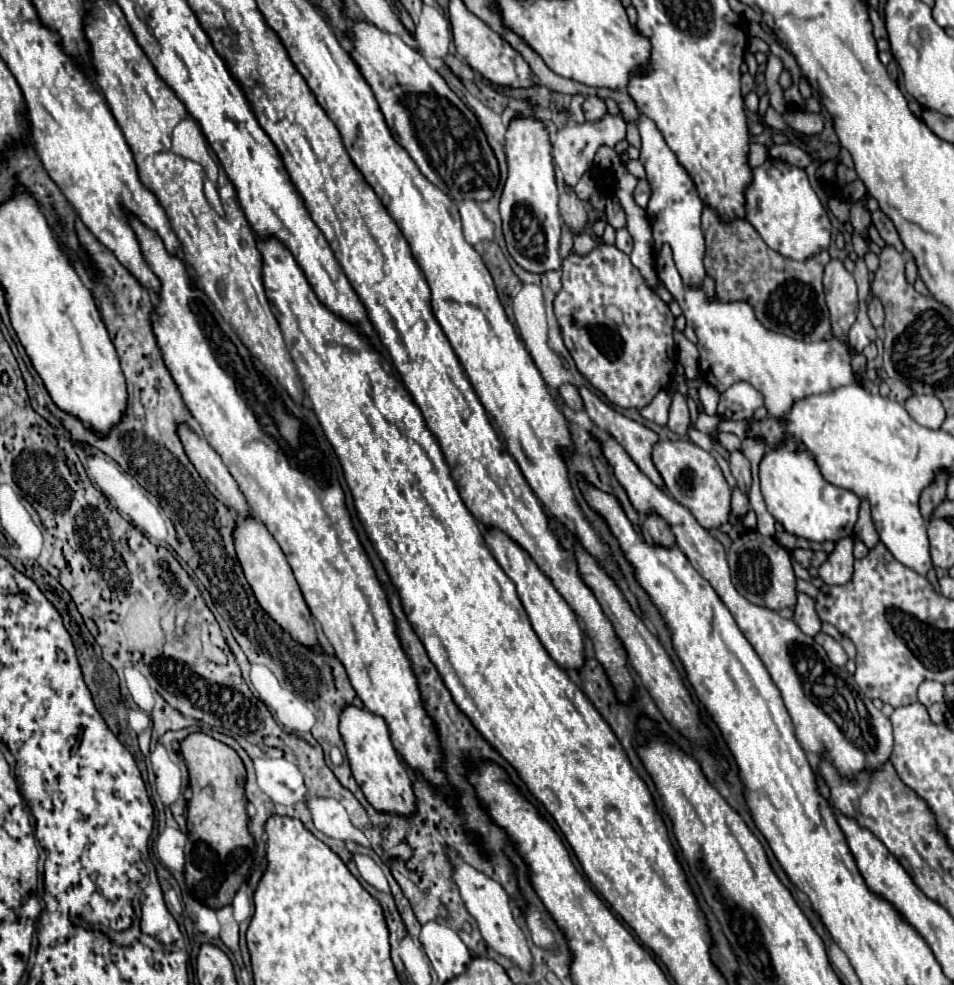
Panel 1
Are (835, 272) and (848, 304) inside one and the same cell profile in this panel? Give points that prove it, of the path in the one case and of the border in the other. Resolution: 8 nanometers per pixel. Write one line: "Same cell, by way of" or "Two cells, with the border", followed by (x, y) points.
Same cell, by way of (838, 295)

